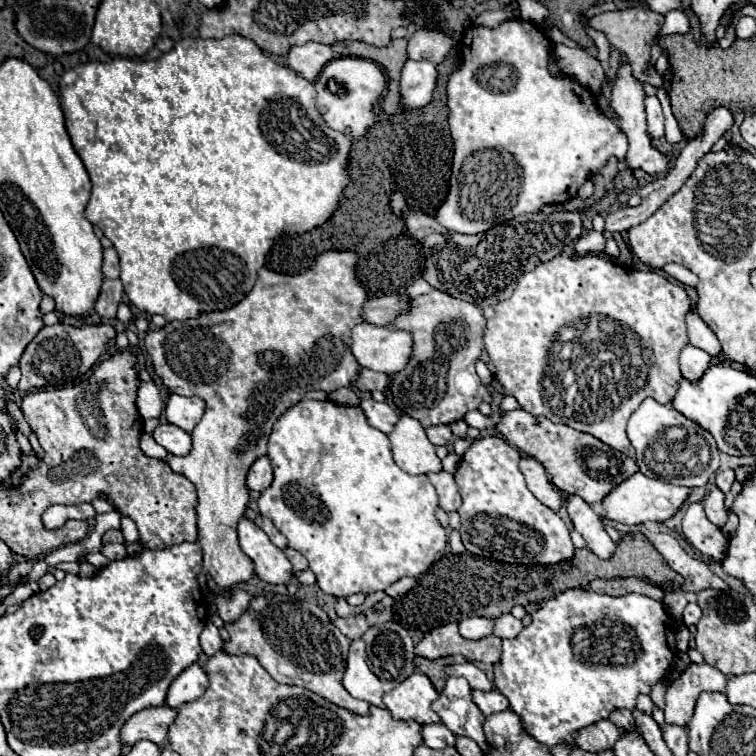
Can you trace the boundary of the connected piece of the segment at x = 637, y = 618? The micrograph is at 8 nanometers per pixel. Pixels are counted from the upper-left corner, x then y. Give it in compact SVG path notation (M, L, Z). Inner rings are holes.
M568 589L542 601L532 613L532 623L512 641L502 641L502 657L494 665L494 687L510 701L510 709L522 719L524 731L540 745L554 747L564 739L572 739L578 729L592 725L600 719L608 719L614 709L634 709L638 695L650 695L650 689L658 679L666 677L674 659L674 621L668 617L664 605L646 595L626 593L620 597L600 595L588 589ZM600 623L608 625L604 635L596 635Z

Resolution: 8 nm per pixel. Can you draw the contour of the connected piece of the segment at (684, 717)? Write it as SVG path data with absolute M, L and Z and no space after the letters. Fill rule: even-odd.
M708 663L690 665L678 679L672 681L666 693L666 723L686 725L694 713L694 703L702 691L724 693L726 679Z

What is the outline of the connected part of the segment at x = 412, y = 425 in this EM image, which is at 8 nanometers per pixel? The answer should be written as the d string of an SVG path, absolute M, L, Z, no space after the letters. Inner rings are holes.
M402 415L388 437L392 443L394 461L406 473L426 475L430 471L442 469L442 463L436 457L434 445L428 441L422 425L410 415Z

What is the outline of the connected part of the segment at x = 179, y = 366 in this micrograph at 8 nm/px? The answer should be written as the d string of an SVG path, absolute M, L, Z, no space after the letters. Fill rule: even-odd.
M326 251L322 255L318 255L318 259L314 261L314 265L304 271L302 275L280 275L280 273L274 273L270 269L260 269L258 271L258 279L252 287L252 291L240 301L236 303L234 307L230 309L224 309L224 311L212 311L212 313L200 313L196 319L188 319L188 321L170 321L166 323L166 327L162 329L156 329L156 331L148 331L146 339L144 339L144 345L146 345L146 351L148 355L152 357L152 365L154 365L154 377L166 387L168 393L178 393L178 395L196 395L200 399L204 399L206 403L206 409L204 409L204 415L198 423L198 427L192 431L192 449L188 455L172 455L168 453L166 455L166 463L168 467L174 471L174 473L180 473L184 475L198 491L198 507L196 507L196 513L198 513L198 545L202 547L202 553L204 553L204 569L208 571L208 575L224 589L230 589L232 585L240 583L240 581L248 581L252 575L254 575L254 567L252 567L252 561L248 559L248 555L240 549L238 545L238 533L236 533L236 525L238 521L244 517L246 513L246 505L250 501L248 497L248 487L246 487L246 475L248 475L248 469L252 467L252 463L266 455L266 445L268 445L268 435L274 427L274 423L290 409L294 407L296 403L300 403L304 399L304 395L312 389L324 389L326 393L332 393L340 387L348 387L354 383L356 375L358 375L358 369L360 365L356 363L354 355L350 353L350 343L352 343L352 337L350 337L350 331L354 325L358 325L362 321L362 303L366 301L366 291L360 287L360 283L356 283L356 277L354 277L354 267L356 267L356 255L352 255L350 251Z

